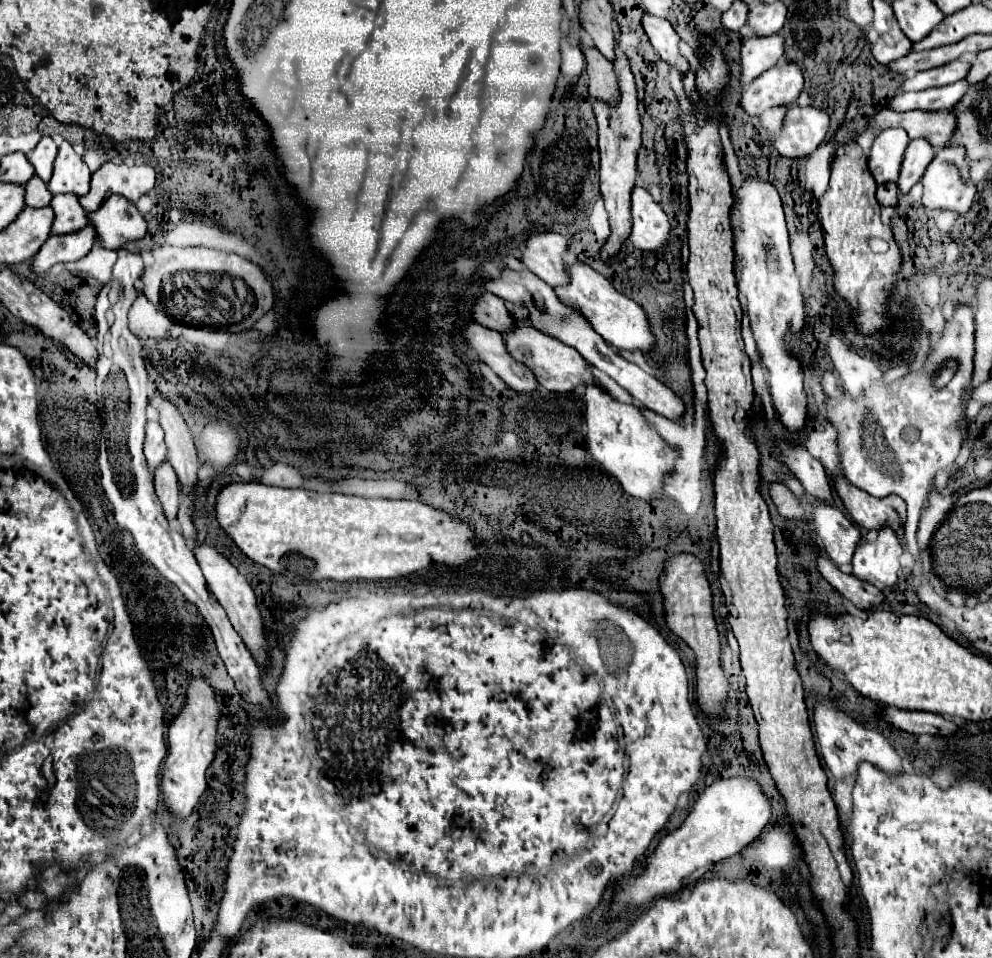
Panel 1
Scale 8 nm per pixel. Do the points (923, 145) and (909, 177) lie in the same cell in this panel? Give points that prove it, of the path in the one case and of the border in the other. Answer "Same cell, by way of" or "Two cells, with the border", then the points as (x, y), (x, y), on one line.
Same cell, by way of (913, 178)

